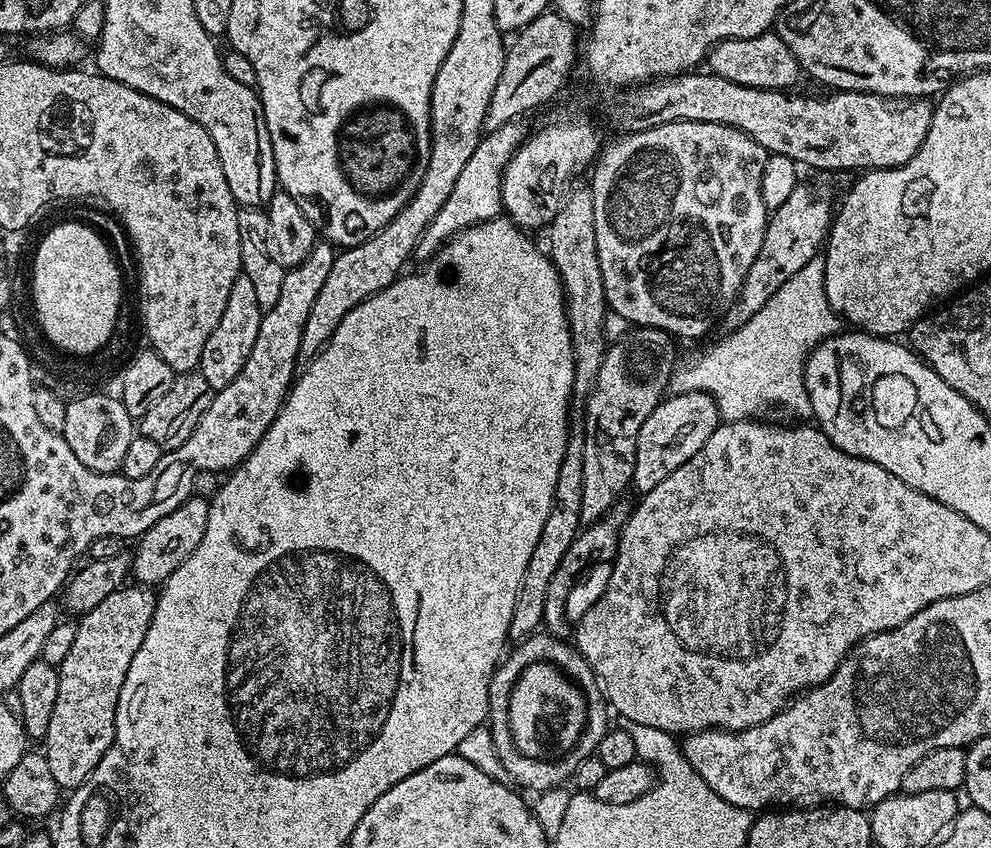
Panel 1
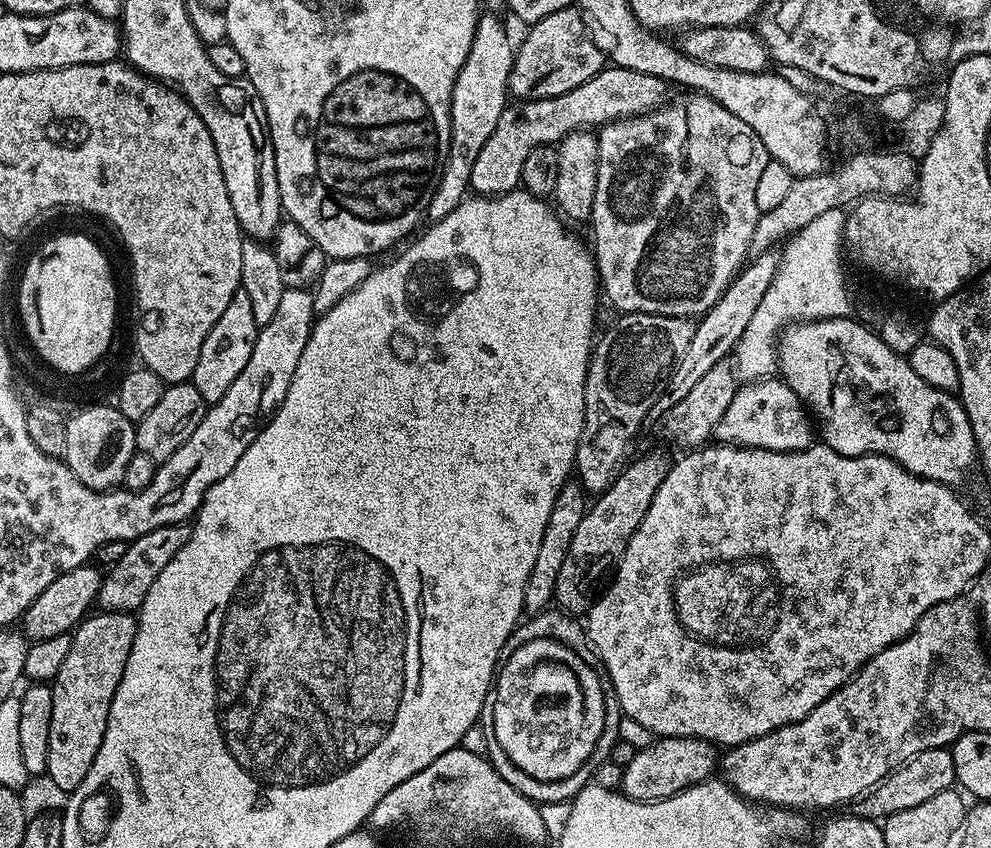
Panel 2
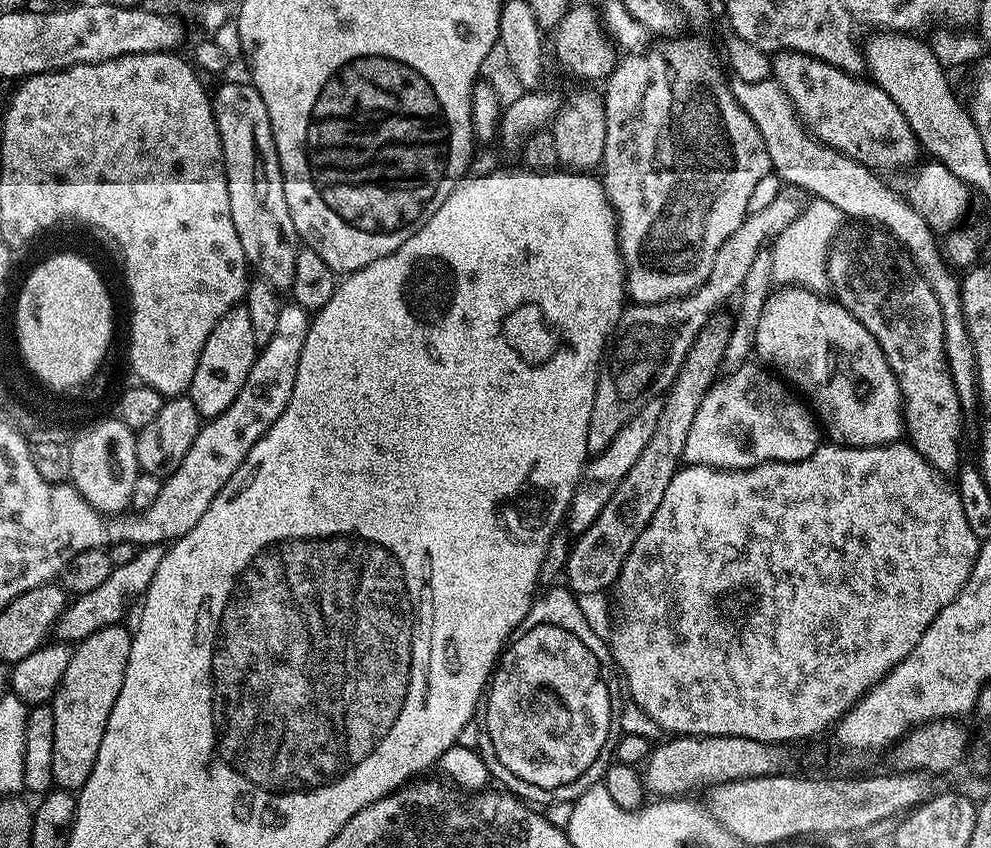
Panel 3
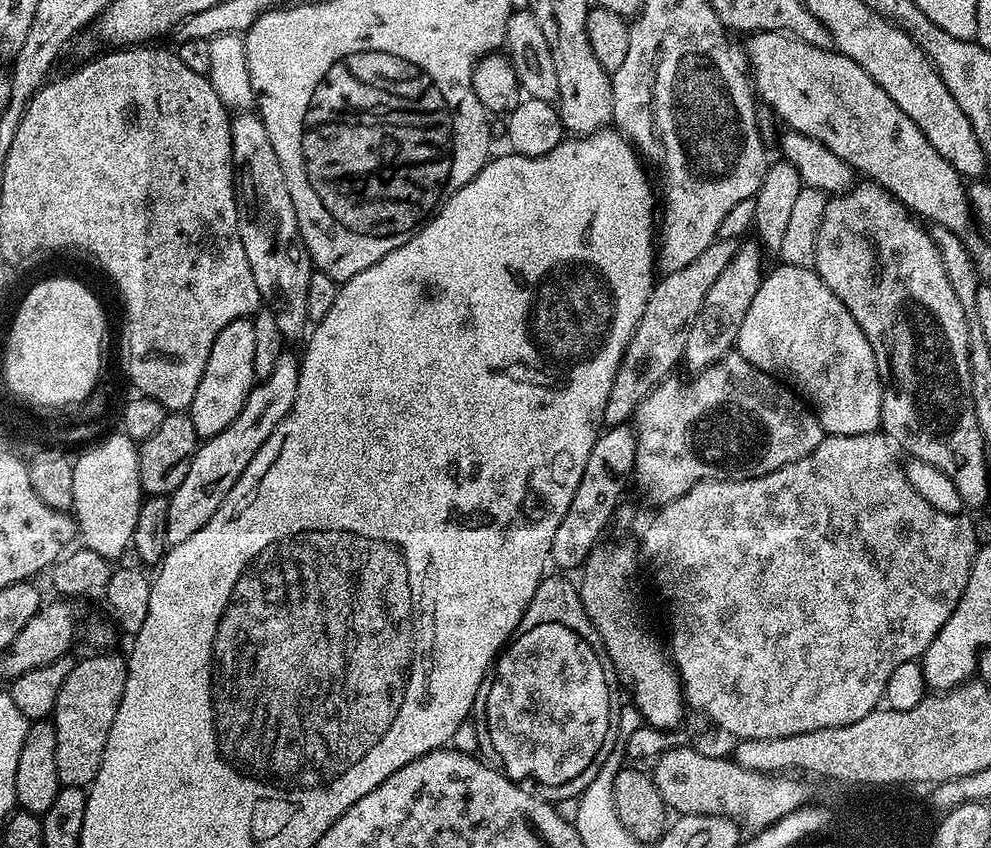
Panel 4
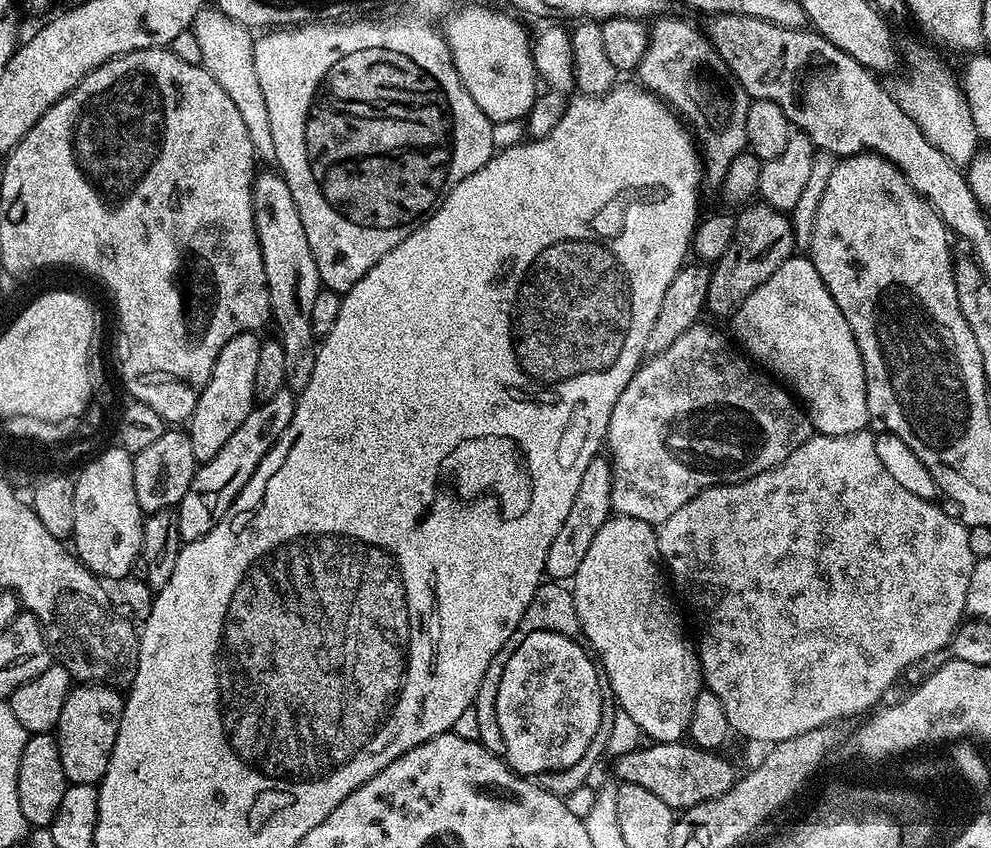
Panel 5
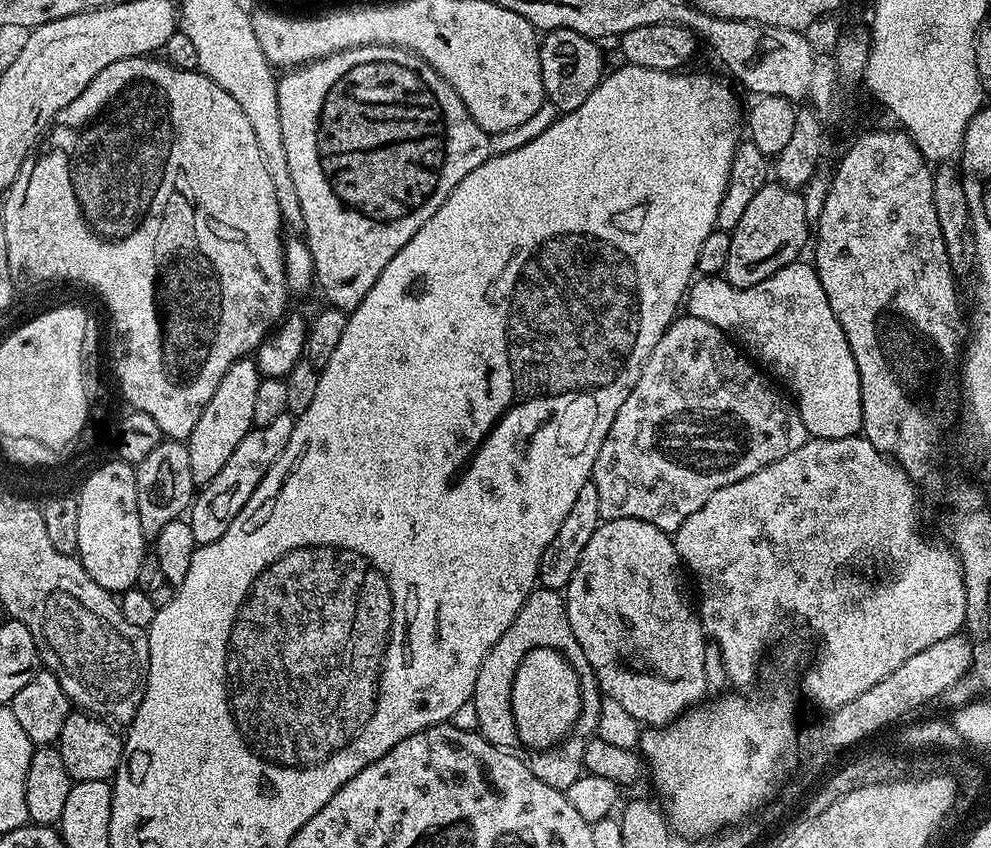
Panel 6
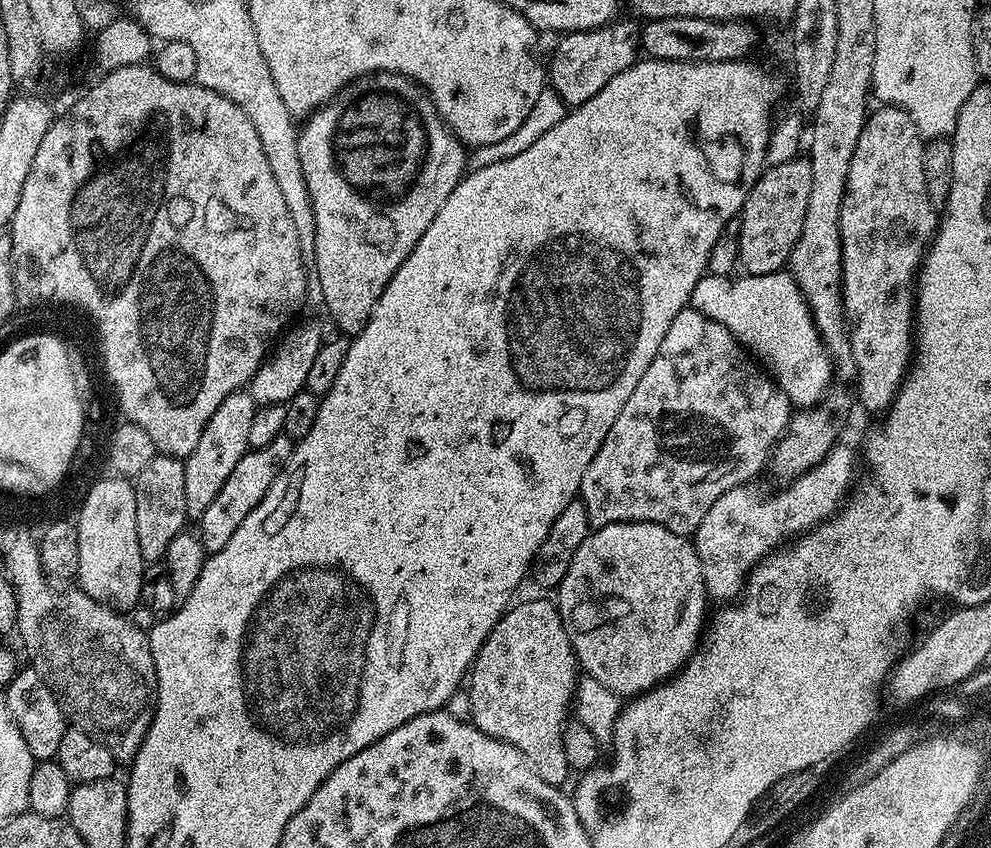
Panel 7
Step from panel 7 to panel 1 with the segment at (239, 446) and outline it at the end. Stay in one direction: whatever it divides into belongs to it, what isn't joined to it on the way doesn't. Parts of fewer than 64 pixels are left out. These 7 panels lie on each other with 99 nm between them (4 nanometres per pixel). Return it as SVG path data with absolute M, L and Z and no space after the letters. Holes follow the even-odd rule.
M240 275L230 286L230 298L226 298L226 310L222 310L222 318L218 326L214 326L214 334L206 338L206 346L202 350L199 372L206 382L210 382L213 390L230 386L234 378L246 366L246 358L250 358L250 350L254 350L254 341L258 339L258 326L260 325L261 310L258 306L258 297L250 278Z

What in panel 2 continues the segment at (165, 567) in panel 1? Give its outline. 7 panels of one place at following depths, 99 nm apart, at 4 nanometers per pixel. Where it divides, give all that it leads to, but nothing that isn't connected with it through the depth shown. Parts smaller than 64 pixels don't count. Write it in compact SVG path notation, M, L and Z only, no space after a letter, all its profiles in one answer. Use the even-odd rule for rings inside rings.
M187 523L171 524L158 530L150 530L150 534L142 534L142 538L131 541L126 554L103 573L98 597L99 607L105 612L135 613L140 609L142 602L146 602L146 594L150 591L154 578L158 578L166 562L170 562L170 558L174 558L174 554L178 554L178 550L186 546L191 533L191 527Z

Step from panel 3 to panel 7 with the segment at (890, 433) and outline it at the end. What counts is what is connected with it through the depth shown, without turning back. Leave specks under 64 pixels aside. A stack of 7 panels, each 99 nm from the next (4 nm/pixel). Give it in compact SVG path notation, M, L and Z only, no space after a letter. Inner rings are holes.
M779 270L777 272L758 274L733 274L730 276L713 276L706 274L696 283L692 291L691 307L696 308L706 318L726 326L737 342L770 373L776 385L788 395L789 400L797 409L810 408L820 403L829 391L834 365L832 357L828 355L826 346L822 342L820 332L808 309L806 298L792 277L791 271Z

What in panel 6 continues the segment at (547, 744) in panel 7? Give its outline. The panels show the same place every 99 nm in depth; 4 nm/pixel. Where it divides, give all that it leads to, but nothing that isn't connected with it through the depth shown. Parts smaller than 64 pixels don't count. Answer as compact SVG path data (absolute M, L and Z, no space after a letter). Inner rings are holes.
M539 586L533 588L531 594L526 598L524 608L518 610L510 630L506 630L506 634L502 634L502 638L498 638L498 642L494 642L490 654L486 654L486 658L478 670L478 682L474 682L471 699L475 709L478 710L477 726L480 735L486 737L491 744L499 748L505 750L519 749L522 743L518 730L514 726L510 694L514 690L514 674L518 670L521 660L526 658L526 654L532 648L549 648L550 650L558 650L558 654L562 654L562 658L566 658L566 662L572 664L580 679L580 698L582 701L580 716L575 723L574 731L567 738L561 740L556 747L533 751L531 753L533 756L527 757L526 760L530 774L534 774L534 778L542 778L542 782L546 782L546 786L554 786L561 790L568 788L572 782L577 782L584 772L584 745L587 741L593 739L598 726L598 714L600 713L600 701L602 699L594 670L590 666L590 662L586 662L586 654L582 654L582 646L578 646L578 638L574 638L574 630L570 630L570 618L564 601L565 597L555 588L541 588Z

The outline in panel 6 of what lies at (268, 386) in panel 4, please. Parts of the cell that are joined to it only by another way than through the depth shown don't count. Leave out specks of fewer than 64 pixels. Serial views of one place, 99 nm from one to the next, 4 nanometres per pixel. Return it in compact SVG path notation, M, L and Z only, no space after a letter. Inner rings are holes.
M286 411L278 414L278 418L274 418L274 422L269 422L266 426L251 428L246 434L246 438L242 438L242 442L238 442L234 454L230 454L226 466L222 466L222 470L218 470L218 475L210 478L210 482L195 493L186 519L190 530L194 530L197 545L218 542L218 538L222 538L222 534L226 534L230 522L234 522L234 518L240 513L242 506L246 506L246 502L250 502L250 494L254 494L254 490L258 490L258 482L262 482L266 470L270 470L270 466L274 466L274 462L282 454L282 450L286 450L286 442L295 425L293 415Z

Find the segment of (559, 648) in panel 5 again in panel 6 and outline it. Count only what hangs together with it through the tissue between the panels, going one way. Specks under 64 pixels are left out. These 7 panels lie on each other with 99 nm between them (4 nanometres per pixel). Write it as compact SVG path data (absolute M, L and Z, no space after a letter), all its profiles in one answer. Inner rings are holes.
M532 648L514 674L510 702L521 743L530 744L534 750L554 748L573 731L580 716L582 701L576 669L562 658L562 654L558 654L558 650Z

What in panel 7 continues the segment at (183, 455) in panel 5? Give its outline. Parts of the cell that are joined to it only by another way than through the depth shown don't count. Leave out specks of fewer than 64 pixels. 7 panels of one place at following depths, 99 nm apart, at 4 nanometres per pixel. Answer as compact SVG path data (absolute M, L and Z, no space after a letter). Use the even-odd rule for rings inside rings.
M157 454L134 478L136 505L134 527L138 530L138 550L142 550L145 565L159 565L164 559L170 542L179 532L185 531L190 517L186 510L186 470L184 461L178 456Z

